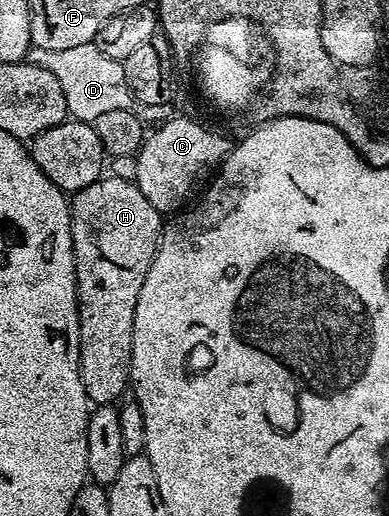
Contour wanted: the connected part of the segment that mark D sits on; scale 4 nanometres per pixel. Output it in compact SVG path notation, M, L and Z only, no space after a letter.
M94 43L75 45L73 49L40 49L31 46L28 59L29 62L40 65L40 69L48 69L48 73L52 73L56 81L60 81L67 112L83 123L93 123L96 117L101 117L112 109L131 110L132 96L128 81L124 81L122 60L100 53Z

